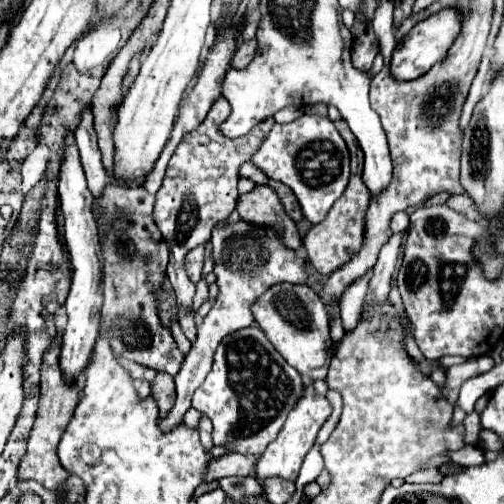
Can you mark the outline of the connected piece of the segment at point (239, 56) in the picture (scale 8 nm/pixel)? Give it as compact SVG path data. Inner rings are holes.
M251 39L251 41L241 41L237 53L235 53L235 59L233 59L233 67L245 67L257 53L257 39Z

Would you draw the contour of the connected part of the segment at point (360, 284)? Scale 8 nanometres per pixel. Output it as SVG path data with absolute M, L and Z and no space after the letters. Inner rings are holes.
M371 271L361 279L357 281L355 285L351 285L343 297L343 305L341 305L341 323L343 323L343 329L345 333L353 331L353 325L357 325L357 319L359 319L359 313L363 309L363 297L367 293L367 285L369 285L369 279L371 279Z

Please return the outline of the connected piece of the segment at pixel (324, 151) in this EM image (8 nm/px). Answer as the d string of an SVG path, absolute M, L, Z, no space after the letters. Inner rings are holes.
M303 115L287 125L273 125L261 147L253 153L251 163L269 179L285 183L297 197L303 217L317 225L333 203L343 195L349 181L349 151L329 117Z

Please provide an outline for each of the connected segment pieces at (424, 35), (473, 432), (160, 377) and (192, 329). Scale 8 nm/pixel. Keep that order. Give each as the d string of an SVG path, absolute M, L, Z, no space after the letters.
M443 9L437 15L417 23L403 37L401 47L397 51L393 51L393 55L391 55L391 75L397 81L411 81L411 79L417 79L423 73L427 73L435 63L443 61L443 57L447 55L455 37L459 35L459 29L461 29L461 15L455 9Z
M477 411L469 413L469 415L465 417L463 425L465 425L465 437L463 437L465 445L477 447L477 445L479 445L479 433L481 433L481 429L483 429L483 427L481 427L481 419L479 419L479 413L477 413Z
M157 373L155 381L151 383L151 397L159 405L159 415L167 415L175 403L175 383L173 377L167 373Z
M177 309L177 319L181 323L181 329L183 333L187 335L187 339L193 343L195 337L197 337L197 327L195 327L195 321L193 321L193 313L185 311L185 309Z

